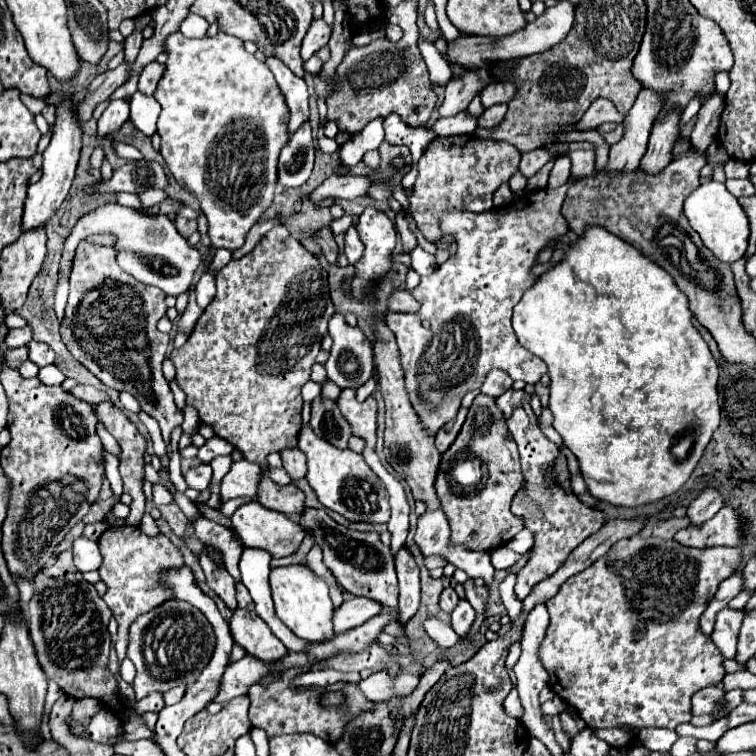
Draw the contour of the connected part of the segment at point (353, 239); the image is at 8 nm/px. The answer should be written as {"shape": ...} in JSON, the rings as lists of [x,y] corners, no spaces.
{"shape":[[[349,226],[345,232],[345,256],[349,258],[349,264],[355,264],[363,256],[363,242],[359,240],[355,226]]]}

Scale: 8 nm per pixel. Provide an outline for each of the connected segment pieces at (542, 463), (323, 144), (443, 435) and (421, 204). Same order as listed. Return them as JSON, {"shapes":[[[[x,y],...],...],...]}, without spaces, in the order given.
{"shapes":[[[[511,388],[505,394],[501,394],[495,402],[497,402],[499,410],[503,410],[503,414],[507,418],[507,426],[519,446],[521,470],[525,476],[525,490],[521,490],[515,496],[511,512],[515,516],[523,518],[525,528],[529,528],[535,534],[535,546],[531,550],[531,560],[527,562],[527,566],[523,570],[519,570],[517,584],[515,584],[515,596],[519,600],[525,600],[525,596],[533,590],[533,586],[537,582],[541,582],[543,578],[551,576],[565,562],[565,558],[571,554],[571,550],[575,546],[579,546],[585,538],[589,538],[591,534],[601,530],[605,516],[603,516],[603,512],[597,512],[597,510],[585,506],[583,502],[577,500],[575,494],[567,494],[559,486],[547,488],[547,482],[553,478],[551,464],[553,464],[555,456],[559,454],[559,450],[539,430],[537,418],[529,406],[529,394],[523,390]]],[[[323,128],[317,132],[317,142],[319,142],[319,148],[321,148],[323,152],[327,152],[327,154],[337,152],[337,148],[339,148],[339,144],[337,144],[335,140],[331,140],[331,138],[325,138],[325,136],[323,136]]],[[[461,408],[461,412],[459,412],[451,422],[447,422],[447,424],[443,424],[443,426],[439,428],[435,444],[437,444],[437,448],[439,448],[441,452],[445,452],[445,450],[449,448],[449,444],[455,440],[455,436],[459,434],[459,430],[461,430],[461,426],[463,426],[463,422],[465,422],[465,414],[467,414],[467,410]]],[[[437,136],[421,160],[417,162],[417,182],[409,194],[413,220],[425,236],[425,240],[437,244],[443,238],[439,230],[439,214],[443,210],[467,210],[467,212],[487,212],[493,208],[493,192],[509,182],[509,178],[519,170],[521,154],[509,142],[479,140],[475,136]]]]}

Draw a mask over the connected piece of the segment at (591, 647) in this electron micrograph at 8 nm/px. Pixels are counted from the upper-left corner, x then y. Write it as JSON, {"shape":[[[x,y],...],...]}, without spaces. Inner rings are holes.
{"shape":[[[635,534],[627,540],[619,540],[615,546],[611,546],[611,550],[603,558],[595,560],[587,570],[571,576],[561,586],[559,594],[547,602],[547,610],[551,614],[551,624],[549,624],[549,628],[545,632],[545,638],[539,646],[539,660],[541,660],[543,668],[549,672],[551,690],[557,696],[561,696],[567,704],[575,706],[579,716],[587,722],[587,726],[593,726],[593,728],[613,728],[613,726],[621,726],[621,724],[633,724],[633,726],[639,726],[639,728],[657,726],[657,728],[675,730],[677,724],[689,722],[691,720],[691,696],[705,686],[717,686],[725,676],[723,656],[719,654],[719,648],[711,642],[711,636],[703,634],[703,630],[699,626],[699,616],[705,612],[707,604],[715,596],[715,590],[719,588],[719,582],[729,578],[737,570],[739,562],[741,562],[741,548],[715,546],[715,548],[701,548],[699,550],[699,548],[681,546],[675,540],[645,538],[641,534]],[[617,568],[625,568],[625,578],[621,576],[621,572]]]}

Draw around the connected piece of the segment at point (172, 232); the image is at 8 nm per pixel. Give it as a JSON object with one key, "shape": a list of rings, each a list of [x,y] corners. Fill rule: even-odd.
{"shape":[[[105,204],[105,206],[97,208],[95,212],[83,216],[65,242],[65,252],[61,258],[59,282],[57,282],[57,292],[55,292],[55,304],[53,304],[53,310],[55,310],[59,322],[63,322],[63,312],[65,312],[65,304],[67,304],[69,272],[71,272],[75,248],[83,238],[87,238],[91,234],[115,234],[117,236],[117,244],[115,244],[117,264],[125,272],[135,276],[139,282],[161,288],[167,296],[179,296],[179,294],[187,292],[193,282],[193,276],[201,264],[199,250],[195,250],[187,244],[187,240],[175,230],[173,222],[167,216],[145,216],[133,208],[125,208],[119,204]],[[155,262],[159,262],[159,266],[153,266]]]}

